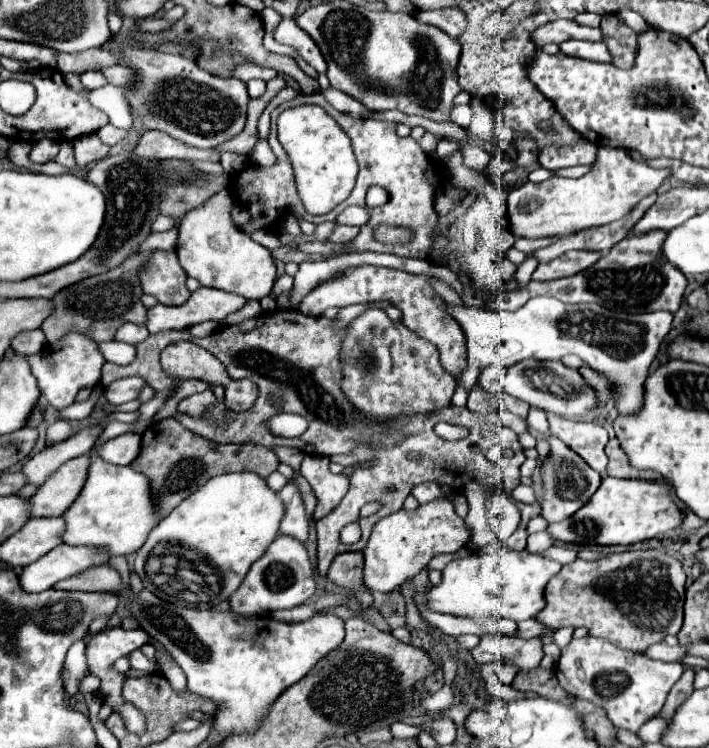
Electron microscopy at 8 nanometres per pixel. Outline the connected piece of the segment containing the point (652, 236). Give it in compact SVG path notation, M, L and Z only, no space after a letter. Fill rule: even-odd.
M658 230L620 240L608 254L602 256L602 260L598 260L598 264L594 264L594 268L578 272L578 276L550 282L530 282L526 288L518 292L516 290L504 292L498 300L492 302L492 308L518 310L534 296L554 296L562 302L594 302L614 312L630 312L630 314L658 312L658 310L676 312L682 304L686 276L660 256L660 246L664 238L666 232Z

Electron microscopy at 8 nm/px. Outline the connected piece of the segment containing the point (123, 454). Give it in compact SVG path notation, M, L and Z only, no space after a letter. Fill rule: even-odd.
M132 432L130 434L122 434L122 436L114 438L114 440L108 440L98 452L106 462L118 464L118 466L126 466L140 452L140 436L136 436Z

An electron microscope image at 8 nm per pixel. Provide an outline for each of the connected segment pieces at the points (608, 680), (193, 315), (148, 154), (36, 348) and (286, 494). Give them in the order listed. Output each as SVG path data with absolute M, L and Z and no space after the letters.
M594 636L574 638L562 648L556 668L556 678L568 694L600 706L616 728L626 728L630 732L636 732L664 706L666 694L680 676L682 664L650 660Z
M198 288L182 306L154 304L148 308L146 328L150 334L156 334L162 330L184 330L206 320L218 320L222 324L224 316L242 308L244 302L246 298L226 294L224 290Z
M160 130L144 132L142 138L138 140L136 148L134 148L134 154L142 156L146 160L170 160L170 158L186 158L186 160L210 158L210 160L218 160L218 156L208 156L210 152L202 152L198 148L186 146L186 144L174 140L172 136L168 136L166 132L160 132Z
M30 330L30 332L20 332L12 340L12 350L22 352L22 354L34 354L40 352L40 348L46 346L46 336L42 336L42 330Z
M288 482L278 492L278 496L286 508L282 524L280 524L280 534L294 536L294 538L298 538L298 542L306 544L308 542L308 518L304 514L304 504L302 504L298 488L294 486L294 482Z

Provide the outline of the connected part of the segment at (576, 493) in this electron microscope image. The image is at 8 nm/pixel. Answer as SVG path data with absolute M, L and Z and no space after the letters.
M530 408L528 424L538 428L540 432L548 434L550 454L546 456L546 460L542 462L542 468L540 468L540 480L542 480L542 488L544 488L542 502L540 502L540 516L552 524L552 522L564 520L564 518L572 516L576 510L580 510L590 500L590 496L598 490L598 484L602 482L602 478L572 448L568 448L566 444L562 444L562 440L558 440L556 436L550 434L550 426L548 426L542 410Z

